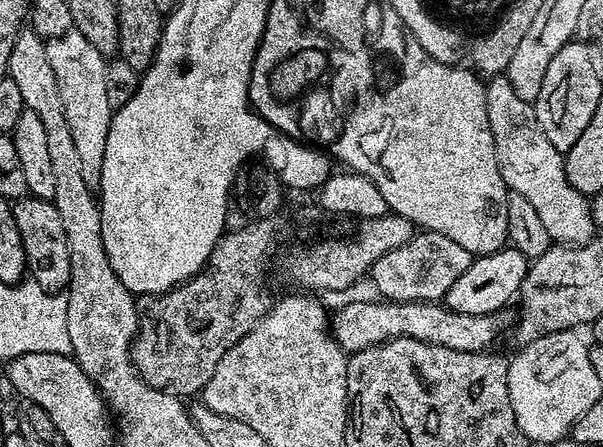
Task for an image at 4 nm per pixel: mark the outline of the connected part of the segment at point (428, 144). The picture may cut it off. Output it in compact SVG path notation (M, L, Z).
M403 30L398 32L398 37L396 31L387 33L383 44L397 49L402 55L404 77L400 85L388 92L388 101L376 101L372 109L364 109L356 121L348 124L348 130L337 136L332 145L337 159L344 164L345 170L369 177L387 208L405 217L413 226L444 233L476 257L485 257L505 248L509 244L506 210L510 190L498 167L484 94L485 82L471 68L459 69L459 64L435 61L424 49L416 49L415 37L408 36Z

